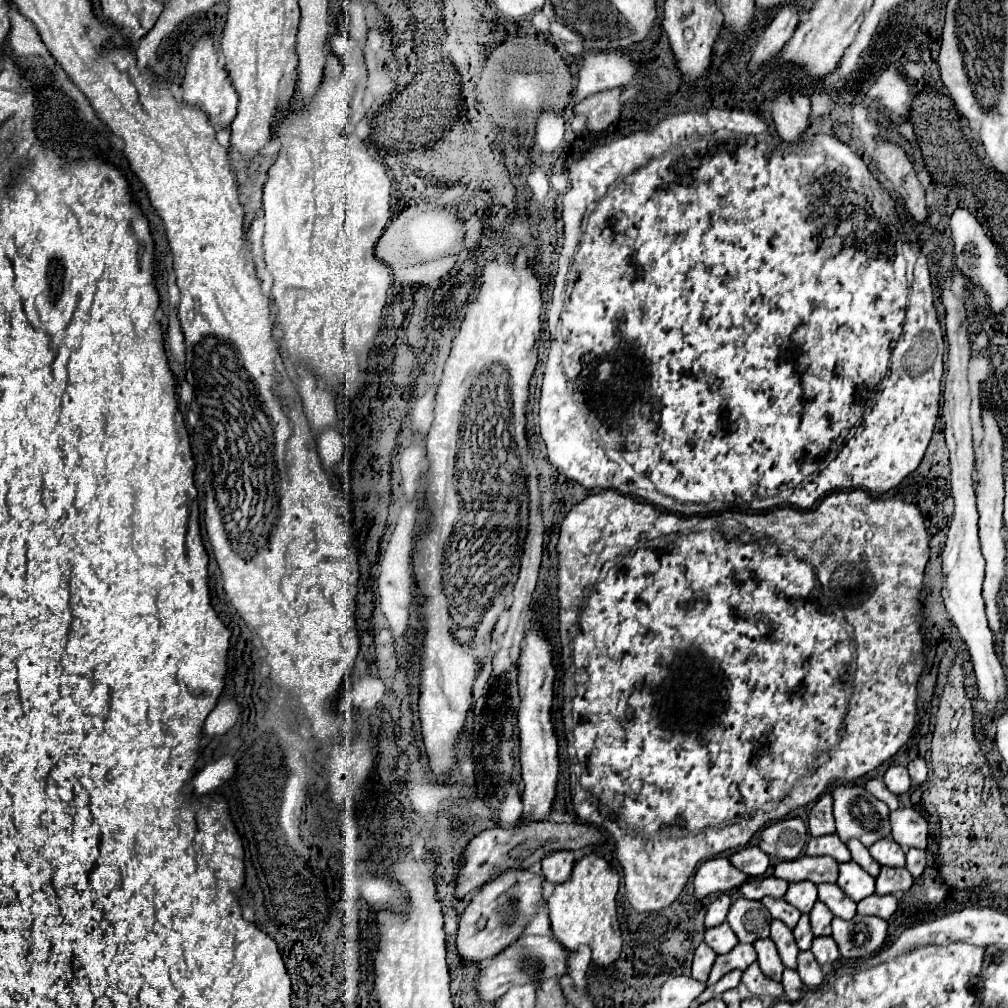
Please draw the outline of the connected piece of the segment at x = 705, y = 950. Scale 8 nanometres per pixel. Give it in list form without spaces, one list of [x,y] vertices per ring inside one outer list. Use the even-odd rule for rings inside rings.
[[[702,942],[702,944],[696,948],[694,960],[692,960],[692,978],[694,978],[694,980],[700,980],[700,982],[706,982],[714,960],[716,960],[716,952],[714,952],[708,944]]]

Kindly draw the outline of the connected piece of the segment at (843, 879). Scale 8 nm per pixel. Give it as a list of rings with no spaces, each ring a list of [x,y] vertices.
[[[856,862],[840,864],[840,876],[838,886],[854,900],[860,902],[862,898],[874,894],[874,878],[864,872]]]

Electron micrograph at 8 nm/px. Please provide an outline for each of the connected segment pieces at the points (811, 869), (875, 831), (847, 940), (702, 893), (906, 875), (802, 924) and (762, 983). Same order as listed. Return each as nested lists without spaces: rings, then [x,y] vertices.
[[[798,856],[796,860],[780,862],[774,868],[774,876],[786,882],[802,882],[810,880],[814,884],[822,882],[836,882],[838,876],[838,862],[830,856]]]
[[[838,784],[832,788],[832,800],[834,800],[834,822],[836,822],[836,834],[842,842],[848,842],[850,838],[858,838],[864,846],[872,846],[880,838],[890,838],[890,820],[888,820],[888,806],[880,800],[876,800],[870,792],[866,792],[860,786],[848,786]]]
[[[860,916],[852,920],[832,920],[832,938],[844,958],[864,958],[874,954],[886,940],[888,924],[878,916]]]
[[[712,858],[704,862],[694,876],[694,896],[702,900],[714,892],[728,892],[728,888],[738,888],[746,880],[748,876],[736,870],[728,858]]]
[[[882,866],[876,878],[876,894],[900,894],[914,884],[912,874],[906,868],[888,868]]]
[[[802,914],[802,916],[800,916],[800,920],[798,920],[798,924],[796,924],[796,928],[794,928],[792,932],[794,932],[796,944],[798,944],[800,950],[808,950],[808,948],[812,946],[814,934],[812,934],[812,930],[810,930],[810,918],[808,918],[808,914]]]
[[[758,962],[750,964],[744,974],[742,974],[742,984],[754,994],[754,996],[772,996],[772,998],[780,998],[782,992],[782,984],[776,980],[770,980],[768,976],[762,974]]]

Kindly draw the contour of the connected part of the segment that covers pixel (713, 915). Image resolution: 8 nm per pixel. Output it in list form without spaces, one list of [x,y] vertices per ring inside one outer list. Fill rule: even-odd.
[[[720,894],[720,896],[708,906],[708,912],[706,912],[706,926],[712,928],[712,926],[718,926],[718,924],[726,922],[730,904],[732,904],[730,894]]]

